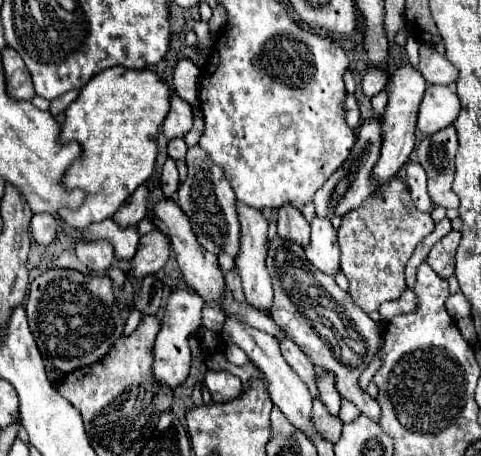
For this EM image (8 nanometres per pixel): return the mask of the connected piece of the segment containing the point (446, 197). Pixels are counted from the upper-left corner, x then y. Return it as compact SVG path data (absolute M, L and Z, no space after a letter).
M446 127L430 137L424 137L418 147L418 161L428 173L430 199L446 209L458 207L458 197L452 191L456 151L458 137L454 127Z

